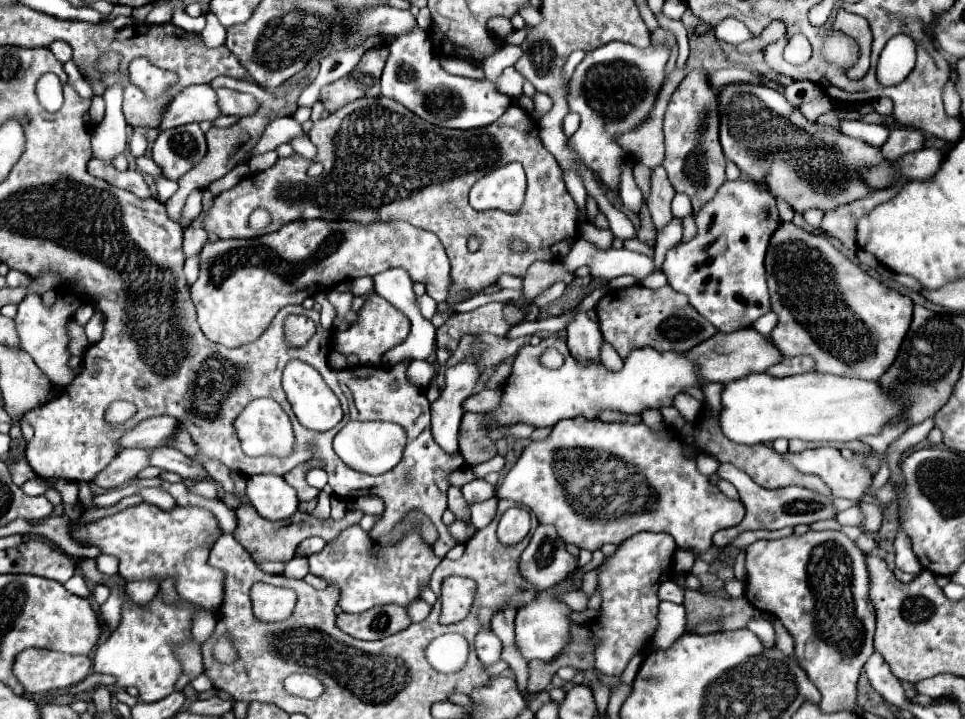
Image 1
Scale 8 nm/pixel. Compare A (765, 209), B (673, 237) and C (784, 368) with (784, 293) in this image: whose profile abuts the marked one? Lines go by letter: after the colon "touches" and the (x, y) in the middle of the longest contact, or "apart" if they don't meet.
A: touches (765, 269)
B: apart
C: touches (803, 355)

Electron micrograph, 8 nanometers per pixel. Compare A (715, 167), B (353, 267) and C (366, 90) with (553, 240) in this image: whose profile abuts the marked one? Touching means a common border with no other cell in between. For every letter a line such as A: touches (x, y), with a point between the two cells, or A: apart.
A: apart
B: touches (383, 220)
C: touches (353, 100)

